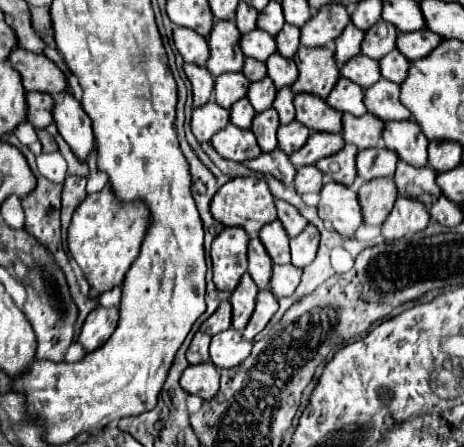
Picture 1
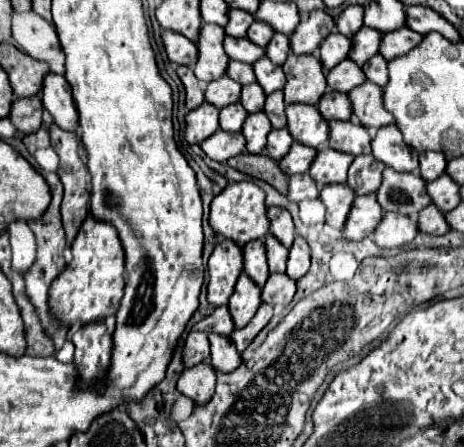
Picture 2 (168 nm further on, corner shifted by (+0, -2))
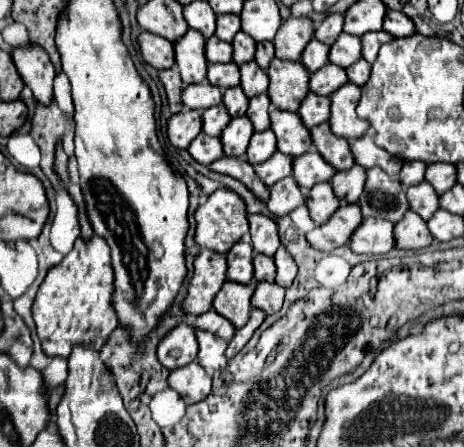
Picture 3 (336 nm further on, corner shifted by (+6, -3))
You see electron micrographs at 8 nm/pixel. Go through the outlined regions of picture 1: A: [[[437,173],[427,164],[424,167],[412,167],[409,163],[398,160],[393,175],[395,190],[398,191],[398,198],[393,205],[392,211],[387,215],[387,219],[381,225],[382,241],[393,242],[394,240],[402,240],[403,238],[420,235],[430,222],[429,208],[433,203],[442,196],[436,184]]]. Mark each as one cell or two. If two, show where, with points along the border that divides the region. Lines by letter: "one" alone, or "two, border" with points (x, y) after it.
A: two, border (398, 197), (413, 198), (428, 208)

